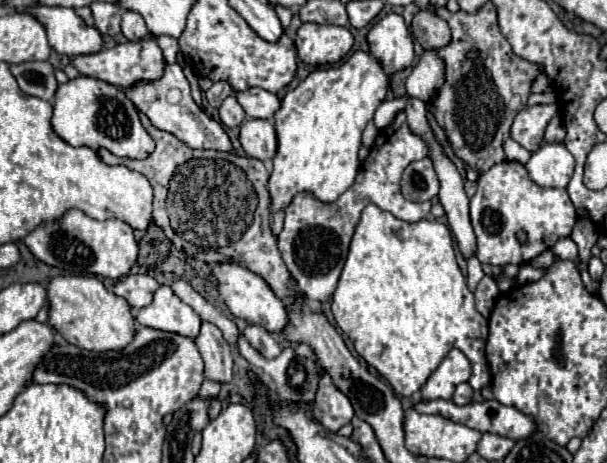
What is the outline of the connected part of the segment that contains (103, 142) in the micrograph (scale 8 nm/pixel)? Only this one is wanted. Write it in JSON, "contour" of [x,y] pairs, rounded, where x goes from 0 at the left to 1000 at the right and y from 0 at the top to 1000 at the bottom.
{"contour":[[[132,164],[96,186],[89,207],[86,276],[115,315],[145,315],[152,324],[175,320],[185,333],[208,341],[244,341],[254,328],[254,302],[231,268],[224,229],[198,190],[158,168]]]}

